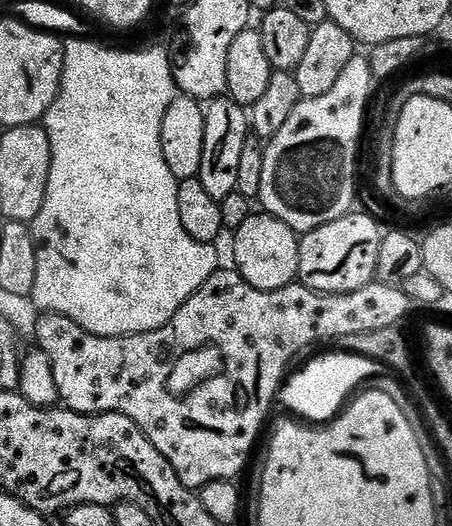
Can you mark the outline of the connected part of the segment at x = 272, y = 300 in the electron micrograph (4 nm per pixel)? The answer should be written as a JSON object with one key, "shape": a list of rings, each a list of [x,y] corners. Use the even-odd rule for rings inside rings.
{"shape":[[[217,268],[216,272],[182,303],[182,307],[173,317],[160,329],[151,329],[148,333],[130,333],[123,337],[103,337],[94,335],[86,331],[74,319],[70,319],[61,313],[45,312],[36,321],[36,341],[35,344],[46,351],[46,356],[50,359],[50,367],[54,367],[54,383],[58,383],[58,395],[63,408],[72,409],[76,413],[121,413],[126,415],[137,427],[144,432],[154,443],[154,447],[174,467],[178,479],[186,488],[199,491],[211,481],[230,481],[239,478],[239,473],[248,465],[248,456],[252,453],[252,448],[256,445],[256,436],[260,433],[260,428],[264,425],[264,420],[268,417],[268,408],[272,401],[277,400],[278,394],[286,380],[289,372],[288,364],[295,359],[296,353],[303,351],[307,345],[312,345],[315,341],[324,341],[327,337],[342,339],[346,335],[358,335],[366,331],[378,331],[382,327],[391,325],[399,326],[400,320],[408,313],[408,308],[413,308],[414,302],[407,297],[400,287],[394,285],[381,285],[373,283],[362,287],[353,293],[316,293],[313,289],[308,289],[305,285],[293,283],[275,289],[274,291],[262,291],[250,283],[246,283],[244,276],[235,268]]]}

